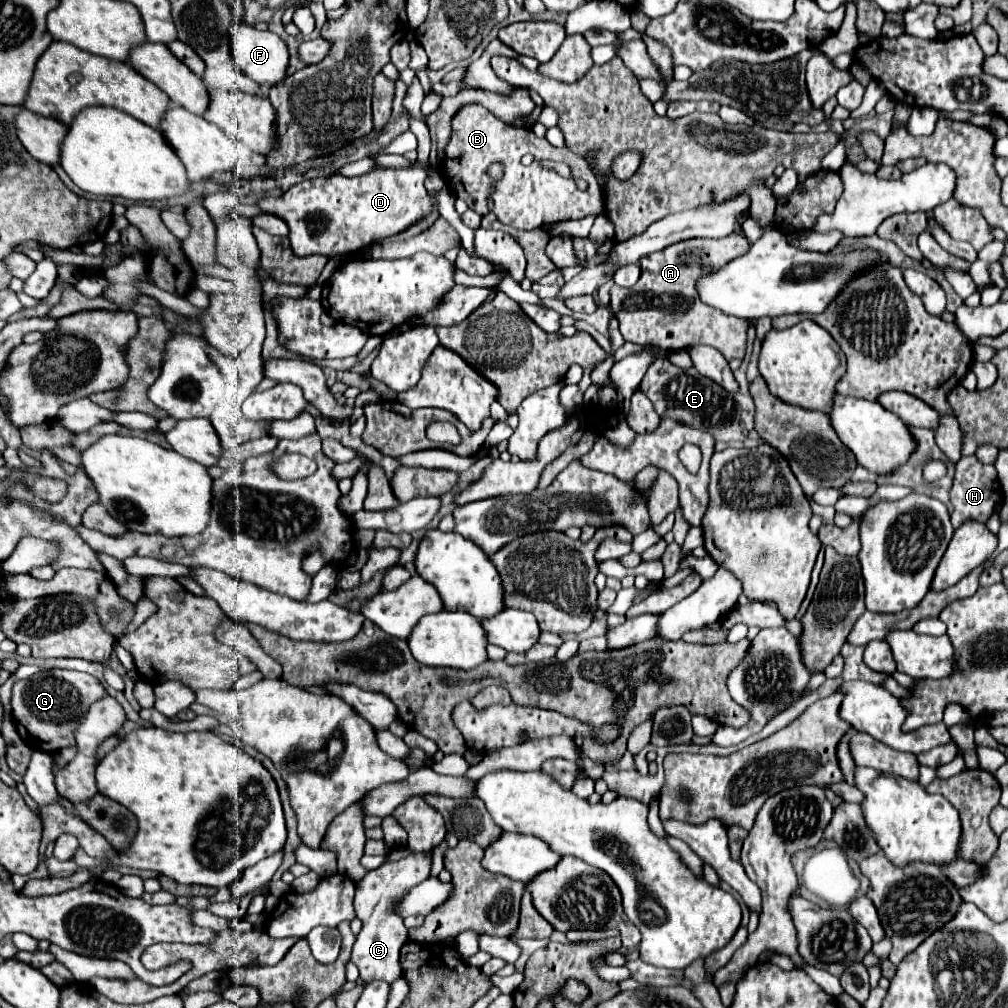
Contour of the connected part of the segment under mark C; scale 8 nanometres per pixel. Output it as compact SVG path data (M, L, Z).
M413 853L401 861L385 863L365 875L361 883L357 883L355 893L355 915L363 921L363 927L357 935L357 941L353 945L351 961L357 965L359 975L363 981L387 981L393 983L401 977L399 967L399 949L409 939L407 927L403 925L403 919L393 911L397 905L397 897L409 893L415 883L421 883L429 877L431 871L431 855L429 853Z

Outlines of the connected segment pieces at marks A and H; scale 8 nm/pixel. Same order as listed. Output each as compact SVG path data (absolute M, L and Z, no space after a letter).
M731 233L723 239L689 239L669 245L665 251L641 259L641 279L631 287L611 287L611 309L619 321L625 341L635 345L659 343L667 351L685 349L691 345L711 345L723 353L727 361L743 359L747 343L747 321L729 317L701 303L695 281L697 277L715 271L731 259L743 255L749 241L743 233Z
M963 457L957 467L955 467L955 481L951 489L951 503L953 503L953 513L951 513L951 523L955 529L959 529L965 521L973 519L979 523L987 523L987 519L995 513L997 507L1001 507L1005 501L995 465L983 465L977 461L977 457Z

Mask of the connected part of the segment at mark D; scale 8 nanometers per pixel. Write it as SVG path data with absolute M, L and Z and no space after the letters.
M417 161L405 169L371 169L359 177L319 177L291 187L279 197L263 197L257 207L277 215L289 225L289 239L295 255L343 255L369 243L397 235L425 217L431 209L423 181L431 163Z

